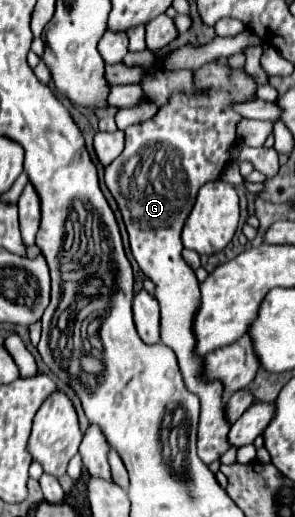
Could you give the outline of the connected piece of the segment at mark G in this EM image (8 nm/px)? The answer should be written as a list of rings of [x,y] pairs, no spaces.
[[[218,62],[204,64],[194,72],[194,92],[174,92],[170,100],[158,108],[158,112],[142,122],[126,128],[126,148],[124,152],[104,168],[104,182],[112,196],[118,202],[118,208],[122,212],[122,218],[126,222],[128,234],[130,234],[130,246],[132,254],[140,266],[140,270],[156,284],[154,298],[160,302],[160,336],[162,342],[174,350],[178,358],[178,366],[184,378],[186,388],[200,398],[200,426],[198,426],[198,456],[204,464],[210,464],[218,460],[228,448],[228,430],[230,422],[226,420],[226,398],[224,398],[224,386],[218,380],[206,380],[204,378],[204,358],[194,354],[196,348],[196,336],[194,336],[194,314],[200,308],[200,286],[196,280],[194,270],[184,262],[182,258],[182,240],[180,232],[182,226],[196,202],[198,190],[206,182],[214,182],[220,178],[222,168],[230,160],[230,150],[236,146],[236,126],[242,120],[238,112],[232,110],[234,104],[250,102],[256,98],[256,82],[246,76],[244,68],[230,68],[222,66]]]

